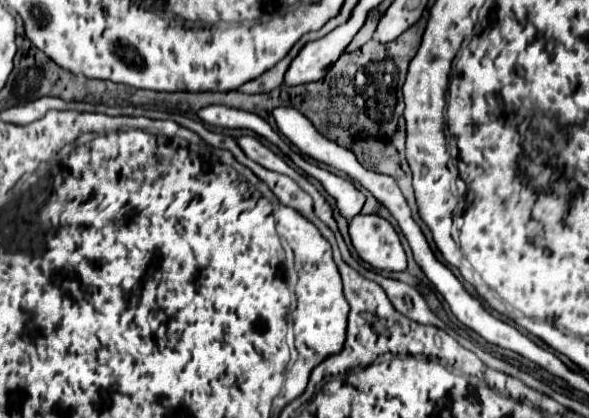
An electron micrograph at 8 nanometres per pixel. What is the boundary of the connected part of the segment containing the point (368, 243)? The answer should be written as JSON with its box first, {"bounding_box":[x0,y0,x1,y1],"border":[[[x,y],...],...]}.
{"bounding_box":[350,215,406,271],"border":[[[362,215],[350,219],[350,239],[362,261],[376,269],[404,271],[406,253],[394,227],[380,215]]]}

